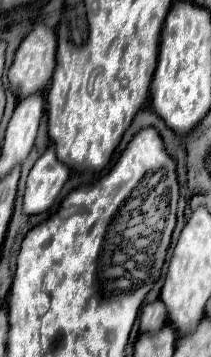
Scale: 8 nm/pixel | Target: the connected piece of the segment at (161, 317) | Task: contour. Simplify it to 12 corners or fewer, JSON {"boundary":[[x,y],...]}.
{"boundary":[[158,299],[142,307],[140,331],[166,325],[166,307]]}

